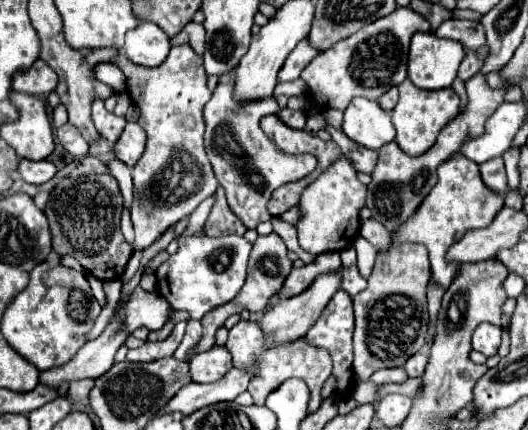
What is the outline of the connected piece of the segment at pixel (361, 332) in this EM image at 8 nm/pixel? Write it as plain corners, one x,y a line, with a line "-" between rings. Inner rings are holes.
402,244
376,258
366,290
354,296
354,376
364,382
378,368
402,366
426,344
428,308
426,286
430,280
428,250
424,244

